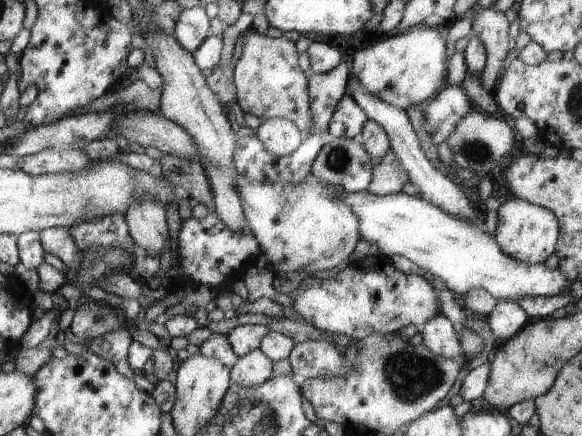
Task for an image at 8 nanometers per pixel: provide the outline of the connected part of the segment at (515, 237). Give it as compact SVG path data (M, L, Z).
M514 197L503 203L497 213L498 221L494 236L505 253L520 262L531 264L543 264L556 253L561 225L558 217L550 209Z

